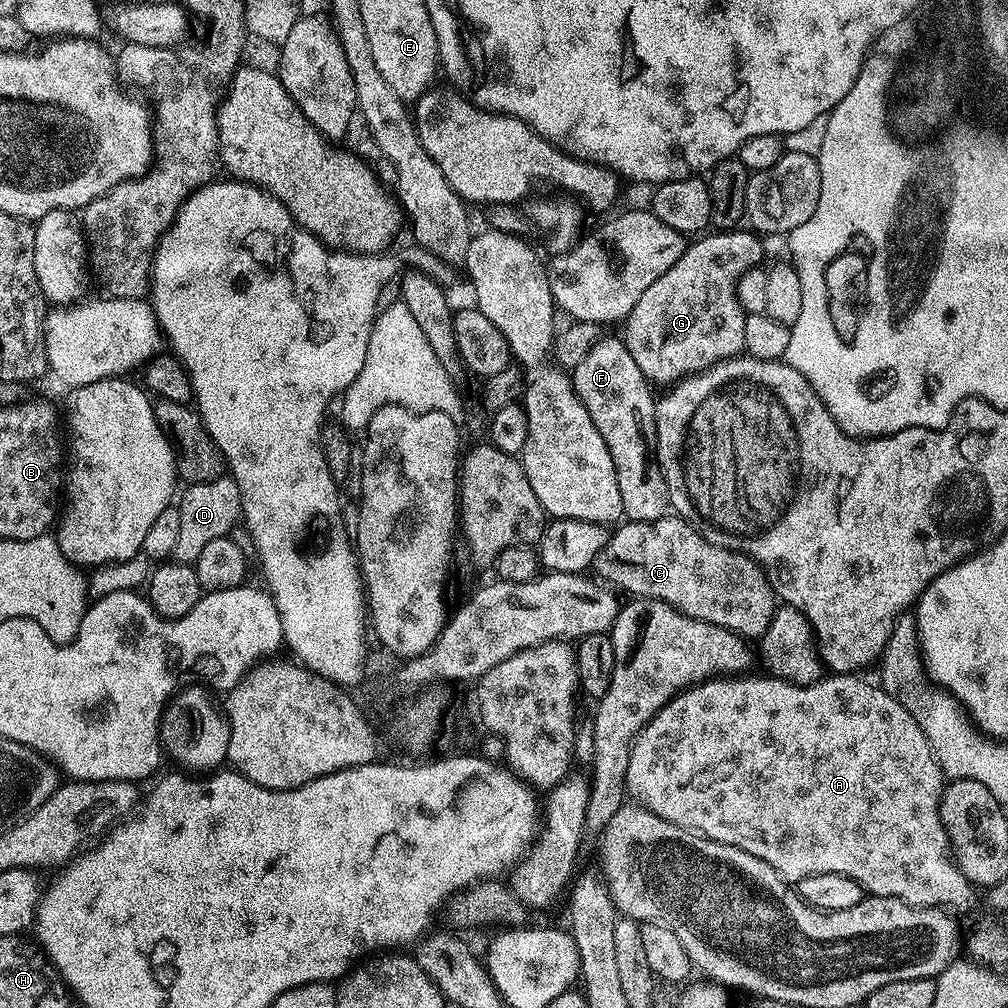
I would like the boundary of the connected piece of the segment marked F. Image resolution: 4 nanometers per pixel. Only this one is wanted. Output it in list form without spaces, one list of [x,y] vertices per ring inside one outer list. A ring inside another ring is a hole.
[[[601,339],[592,348],[578,366],[571,369],[572,385],[574,386],[582,406],[590,414],[594,426],[598,426],[598,434],[602,434],[602,442],[606,442],[606,450],[610,450],[610,458],[614,458],[614,474],[618,478],[618,490],[622,494],[622,510],[629,521],[650,522],[661,520],[669,515],[668,487],[666,478],[656,460],[656,402],[657,397],[652,396],[653,385],[648,377],[642,374],[638,362],[624,345],[623,339]]]

